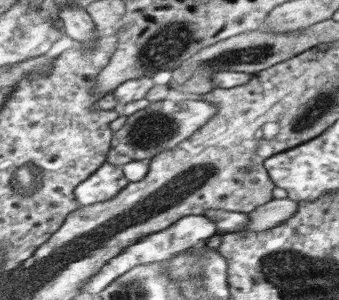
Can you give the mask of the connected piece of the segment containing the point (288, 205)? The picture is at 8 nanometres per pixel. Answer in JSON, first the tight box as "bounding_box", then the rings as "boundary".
{"bounding_box":[244,198,298,232],"boundary":[[[280,198],[280,200],[272,200],[268,204],[264,204],[262,208],[256,208],[254,212],[250,212],[250,224],[248,224],[248,230],[244,232],[250,232],[250,230],[270,230],[270,228],[276,228],[280,224],[284,224],[286,220],[290,220],[294,214],[298,212],[298,202],[296,200],[290,200],[290,198]]]}

